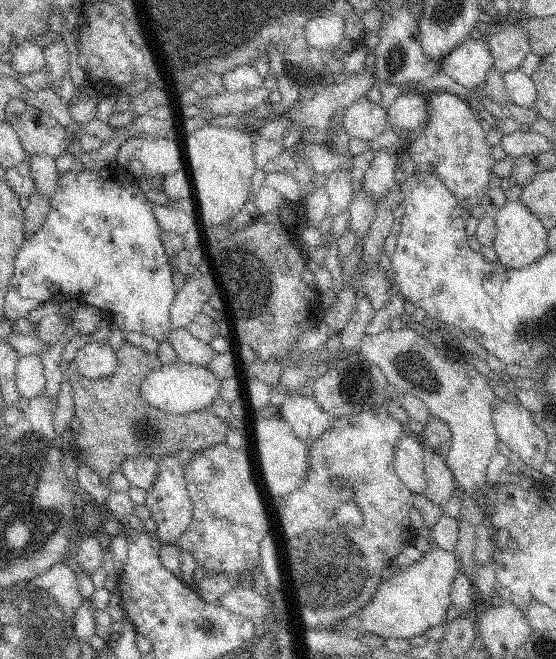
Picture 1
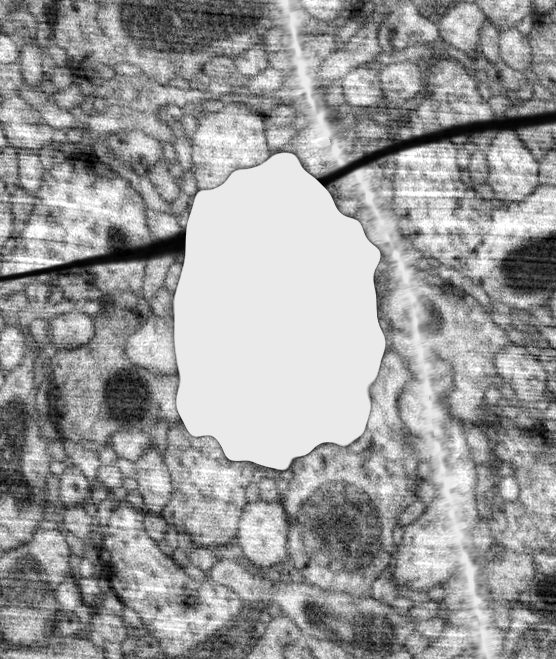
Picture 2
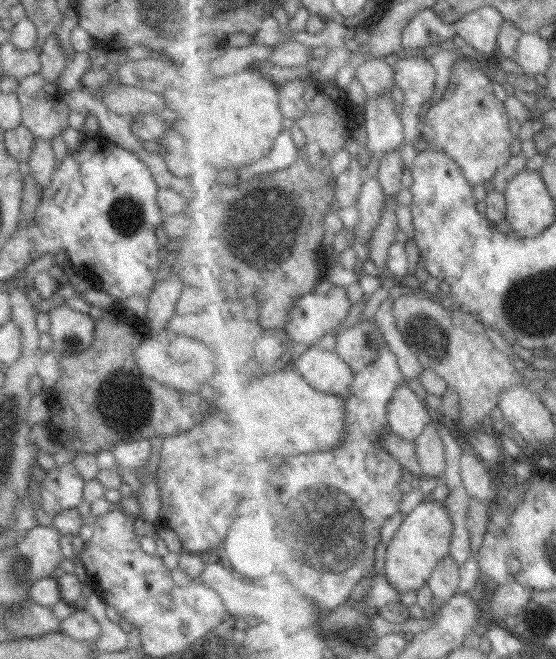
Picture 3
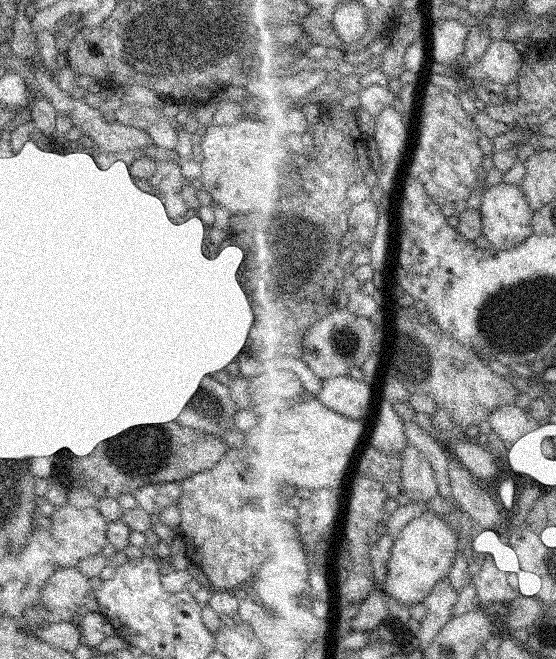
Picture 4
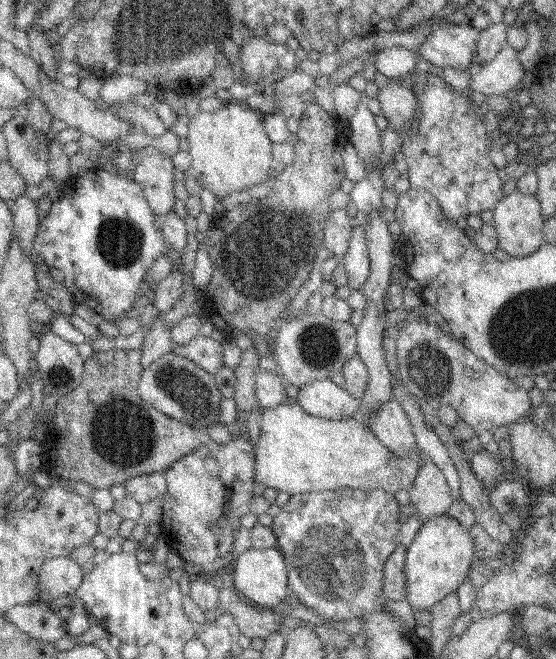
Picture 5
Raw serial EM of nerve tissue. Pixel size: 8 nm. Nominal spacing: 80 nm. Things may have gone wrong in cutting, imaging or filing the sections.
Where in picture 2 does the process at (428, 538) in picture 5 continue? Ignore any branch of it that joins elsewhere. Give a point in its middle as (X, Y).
(424, 560)

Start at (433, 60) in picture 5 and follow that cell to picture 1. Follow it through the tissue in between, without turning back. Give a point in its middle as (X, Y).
(469, 62)

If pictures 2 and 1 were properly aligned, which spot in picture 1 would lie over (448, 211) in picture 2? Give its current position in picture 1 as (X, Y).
(450, 271)

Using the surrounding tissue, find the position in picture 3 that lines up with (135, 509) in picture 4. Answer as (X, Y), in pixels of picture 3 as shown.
(114, 467)

